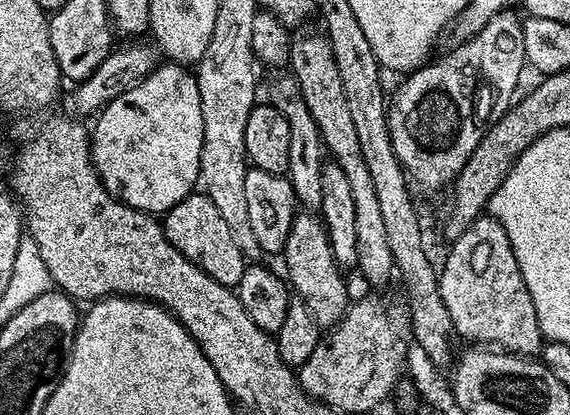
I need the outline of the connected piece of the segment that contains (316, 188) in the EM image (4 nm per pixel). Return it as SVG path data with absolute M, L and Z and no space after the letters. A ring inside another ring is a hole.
M278 74L274 81L266 88L265 99L284 118L288 118L289 149L288 170L286 176L294 187L294 199L303 209L318 210L322 206L322 166L324 163L324 145L320 130L312 118L307 102L301 94L301 88L296 78L291 74ZM285 75L285 76L282 76Z

